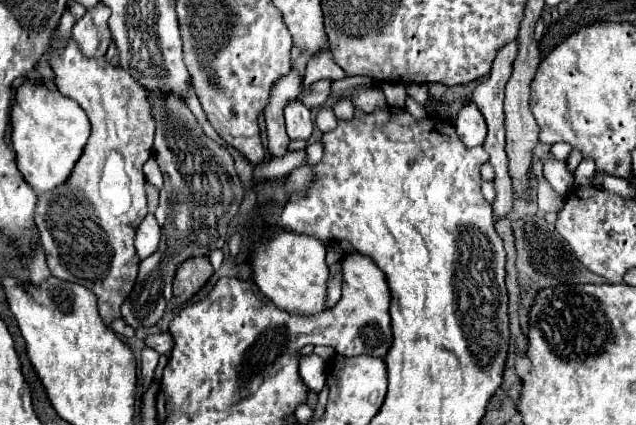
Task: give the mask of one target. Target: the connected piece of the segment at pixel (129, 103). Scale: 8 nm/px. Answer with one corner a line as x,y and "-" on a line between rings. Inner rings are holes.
55,37
51,43
49,63
55,71
55,85
61,95
71,97
79,103
79,107
87,113
91,121
91,139
83,149
71,179
59,187
59,191
47,191
47,195
39,195
35,223
41,235
41,245
47,253
47,265
57,279
79,283
95,293
99,315
105,325
121,317
121,305
131,293
137,271
139,271
139,255
135,253
135,231
139,223
147,215
147,197
145,197
145,175
143,165
151,157
155,121
151,117
151,103
147,101
147,93
143,87
123,71
121,67
111,67
103,57
83,57
73,41
65,45
59,55
59,39

